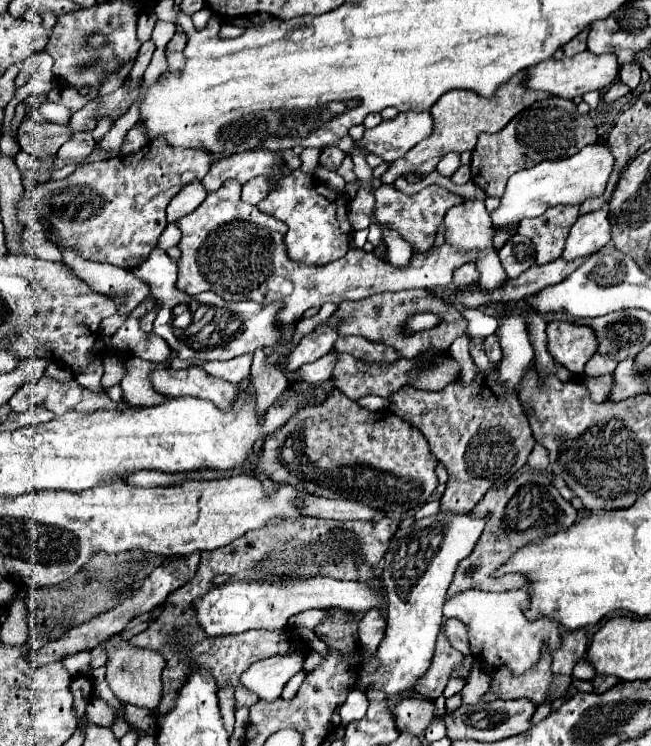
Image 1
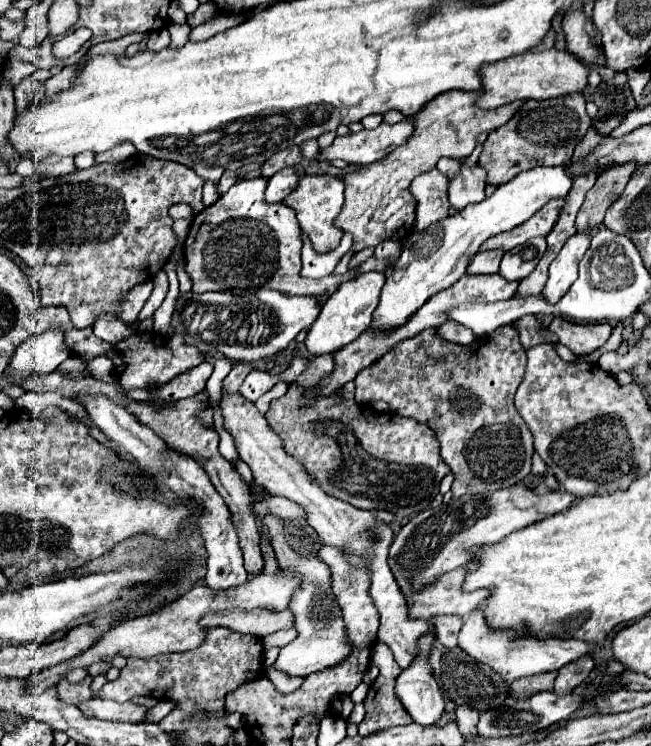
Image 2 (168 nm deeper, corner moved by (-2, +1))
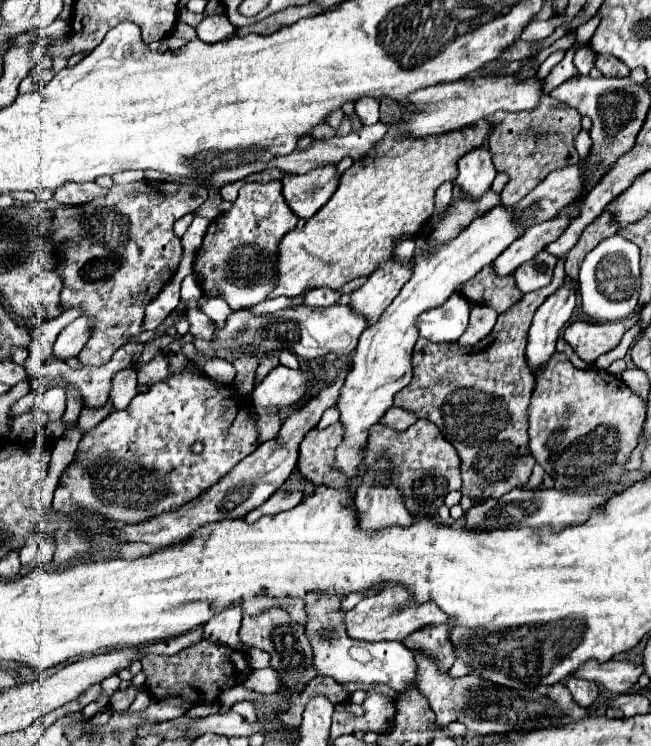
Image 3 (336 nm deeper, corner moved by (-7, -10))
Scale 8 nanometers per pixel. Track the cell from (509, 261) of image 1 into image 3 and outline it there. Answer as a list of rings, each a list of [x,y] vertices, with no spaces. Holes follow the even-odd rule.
[[[540,251],[534,259],[522,263],[522,267],[518,267],[514,271],[514,279],[516,279],[518,289],[522,293],[528,293],[528,291],[536,291],[536,289],[548,285],[556,261],[558,261],[558,257],[554,257],[546,251]]]

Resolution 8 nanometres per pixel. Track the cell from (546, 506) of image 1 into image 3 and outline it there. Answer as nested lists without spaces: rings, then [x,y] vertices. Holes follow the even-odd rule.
[[[386,587],[378,595],[362,599],[354,609],[346,613],[346,627],[348,635],[354,639],[364,639],[364,641],[402,641],[406,635],[412,635],[414,631],[426,627],[426,625],[436,625],[436,623],[448,623],[450,617],[444,615],[444,611],[438,609],[436,603],[414,603],[410,599],[410,589],[408,587]]]

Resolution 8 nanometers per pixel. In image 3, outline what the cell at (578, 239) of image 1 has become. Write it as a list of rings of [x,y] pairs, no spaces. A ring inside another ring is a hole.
[[[566,277],[562,287],[554,291],[536,311],[532,327],[528,331],[528,347],[526,357],[532,371],[538,371],[556,349],[556,339],[560,329],[572,317],[576,307],[576,281]]]

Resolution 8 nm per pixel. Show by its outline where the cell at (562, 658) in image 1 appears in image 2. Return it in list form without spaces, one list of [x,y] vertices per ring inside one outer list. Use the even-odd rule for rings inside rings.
[[[585,656],[585,660],[575,660],[573,664],[567,664],[559,670],[559,676],[555,680],[555,694],[563,696],[573,692],[579,684],[583,684],[589,676],[589,672],[595,668],[595,662],[591,656]]]

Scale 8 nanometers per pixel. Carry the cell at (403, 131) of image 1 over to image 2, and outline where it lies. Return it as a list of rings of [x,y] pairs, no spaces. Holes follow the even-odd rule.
[[[409,120],[397,124],[381,122],[375,130],[361,130],[357,134],[349,132],[347,136],[337,136],[335,142],[323,150],[319,150],[317,160],[335,160],[341,158],[349,164],[371,164],[385,158],[393,148],[405,144],[405,140],[413,134],[413,124]]]

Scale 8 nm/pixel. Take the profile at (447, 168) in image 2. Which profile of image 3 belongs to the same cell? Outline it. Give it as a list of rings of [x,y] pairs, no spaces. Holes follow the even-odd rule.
[[[446,181],[446,183],[442,183],[442,185],[438,187],[438,191],[436,191],[436,211],[434,211],[434,215],[438,213],[440,207],[450,205],[450,201],[452,201],[452,191],[454,191],[454,185],[452,185],[450,181]]]

